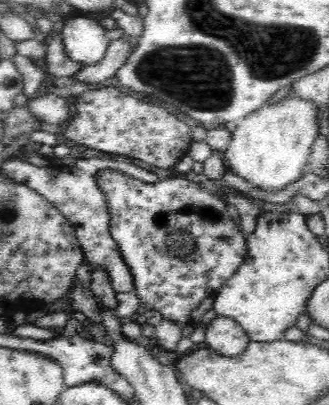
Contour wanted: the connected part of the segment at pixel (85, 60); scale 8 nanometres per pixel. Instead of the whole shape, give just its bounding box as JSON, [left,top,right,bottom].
[60,17,110,65]

